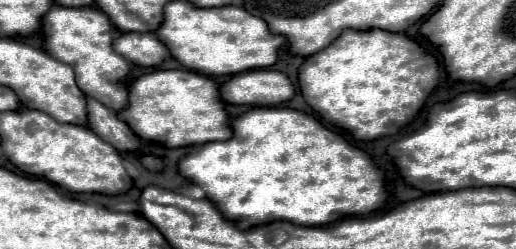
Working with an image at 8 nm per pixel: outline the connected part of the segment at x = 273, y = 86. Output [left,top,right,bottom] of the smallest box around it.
[219,70,293,106]

